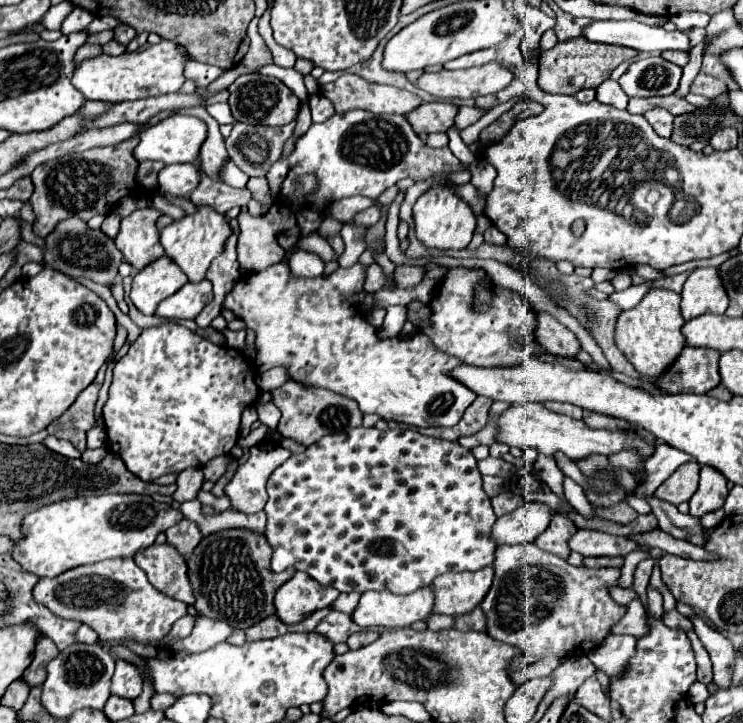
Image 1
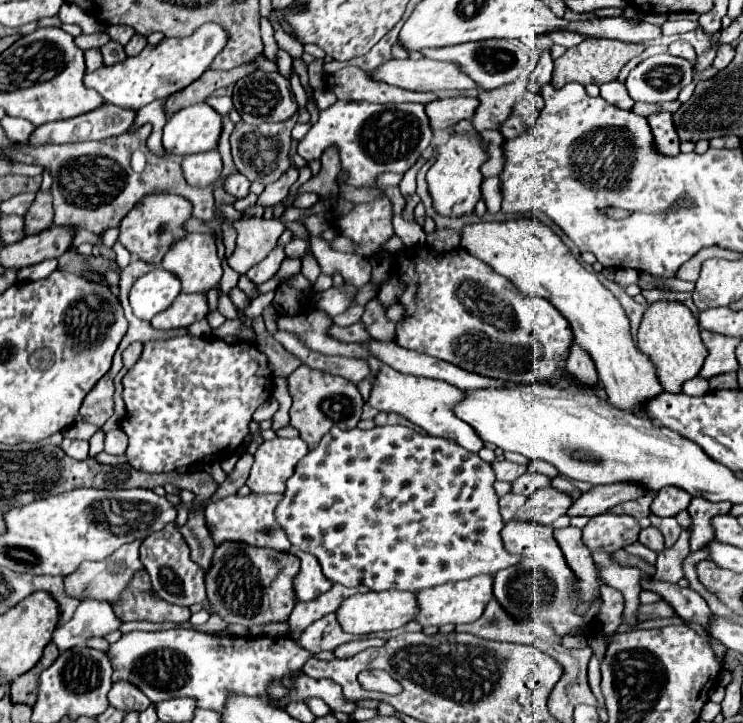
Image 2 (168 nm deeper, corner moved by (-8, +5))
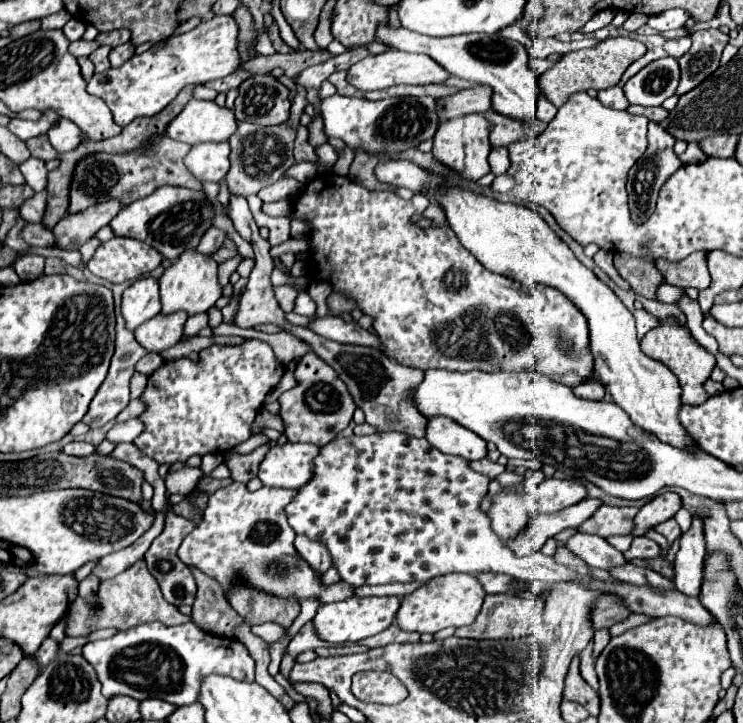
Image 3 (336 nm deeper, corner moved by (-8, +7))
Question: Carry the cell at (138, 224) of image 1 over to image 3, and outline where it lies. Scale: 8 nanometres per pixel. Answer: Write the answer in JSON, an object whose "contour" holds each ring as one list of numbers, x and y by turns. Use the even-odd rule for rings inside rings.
{"contour":[[164,185,156,189,152,195,136,199,134,203,126,205,110,221,110,227,114,235,148,241,148,245,152,245,154,249,160,249,160,253,166,259,174,261,186,249,198,247,200,237,212,227,212,217,214,217,214,205,206,197,206,193,186,189,186,187]]}

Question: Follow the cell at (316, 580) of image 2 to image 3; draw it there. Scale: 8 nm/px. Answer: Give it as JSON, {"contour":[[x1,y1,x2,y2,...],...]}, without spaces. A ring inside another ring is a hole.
{"contour":[[296,535,294,545,296,545,296,551,300,553,300,557,304,557,304,561,308,561,312,565,312,569,316,569,320,575,332,565,330,553,324,543,310,541,306,535]]}

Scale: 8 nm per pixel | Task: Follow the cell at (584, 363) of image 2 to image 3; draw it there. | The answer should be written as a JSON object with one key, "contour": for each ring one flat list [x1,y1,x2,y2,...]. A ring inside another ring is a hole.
{"contour":[[598,379,586,381,584,385,578,385,574,389,574,395,580,399,590,399,590,401,602,401,604,399,604,387,598,383]]}

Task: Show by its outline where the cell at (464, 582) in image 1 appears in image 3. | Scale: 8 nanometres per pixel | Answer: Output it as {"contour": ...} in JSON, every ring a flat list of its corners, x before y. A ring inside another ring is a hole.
{"contour":[[450,573,442,577,434,577,420,589,416,589,412,595,402,597,400,609,396,613,394,623,402,631,416,631,416,633,430,633,434,635,440,629,446,627,464,627,470,625,476,615,480,613,480,605,484,601,484,589,482,585,466,573]]}

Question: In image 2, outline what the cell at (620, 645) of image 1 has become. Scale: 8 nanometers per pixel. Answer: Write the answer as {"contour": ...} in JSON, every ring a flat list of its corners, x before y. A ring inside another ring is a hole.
{"contour":[[592,553,592,557,594,557,594,565,600,567,604,583,622,591,624,601,626,601,624,623,630,625,632,629,636,629,636,625,638,625,636,613,638,613,638,605,640,605,638,595,642,591,642,585,640,585,642,571,636,567,622,567,610,555,604,555,604,553]]}

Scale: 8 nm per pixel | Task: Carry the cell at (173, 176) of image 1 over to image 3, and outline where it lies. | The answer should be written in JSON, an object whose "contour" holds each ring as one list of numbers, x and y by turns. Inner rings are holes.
{"contour":[[200,143,190,149,184,163,188,165,190,173,198,181,222,181,230,169,230,145,224,143]]}

